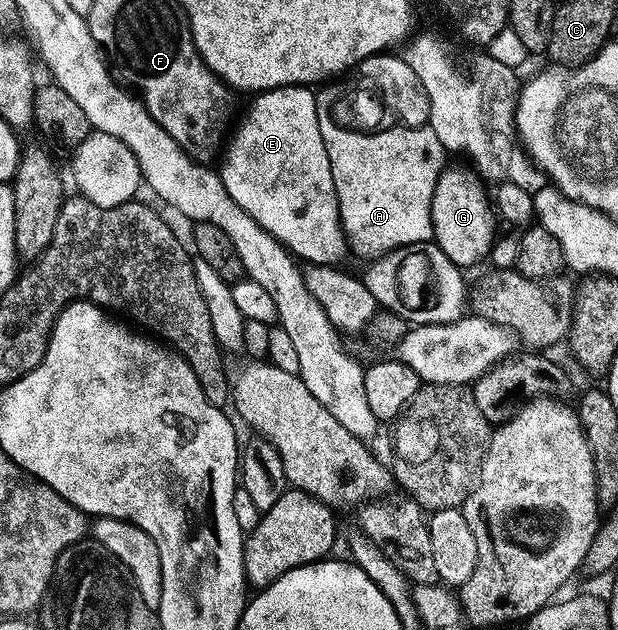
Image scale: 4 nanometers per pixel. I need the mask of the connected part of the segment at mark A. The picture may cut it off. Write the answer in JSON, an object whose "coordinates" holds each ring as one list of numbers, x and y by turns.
{"coordinates":[[323,95,316,98,316,110,318,111,318,123,322,131,322,139,326,143,326,155,330,155,330,167,334,175,334,187,336,188,336,198,338,199,338,207,340,208,340,225,344,229,345,238,350,242,350,249,357,253,360,257,368,257,367,259,375,259,388,253,392,249,402,249,410,245,417,245,423,241,432,241,432,200,434,199,434,187,438,183,440,174,446,168,446,150,442,143,436,141,436,137,431,131,402,131,404,133,396,133,395,128,386,129,383,132,357,132,354,129,347,129,335,122,332,118,329,98]]}

